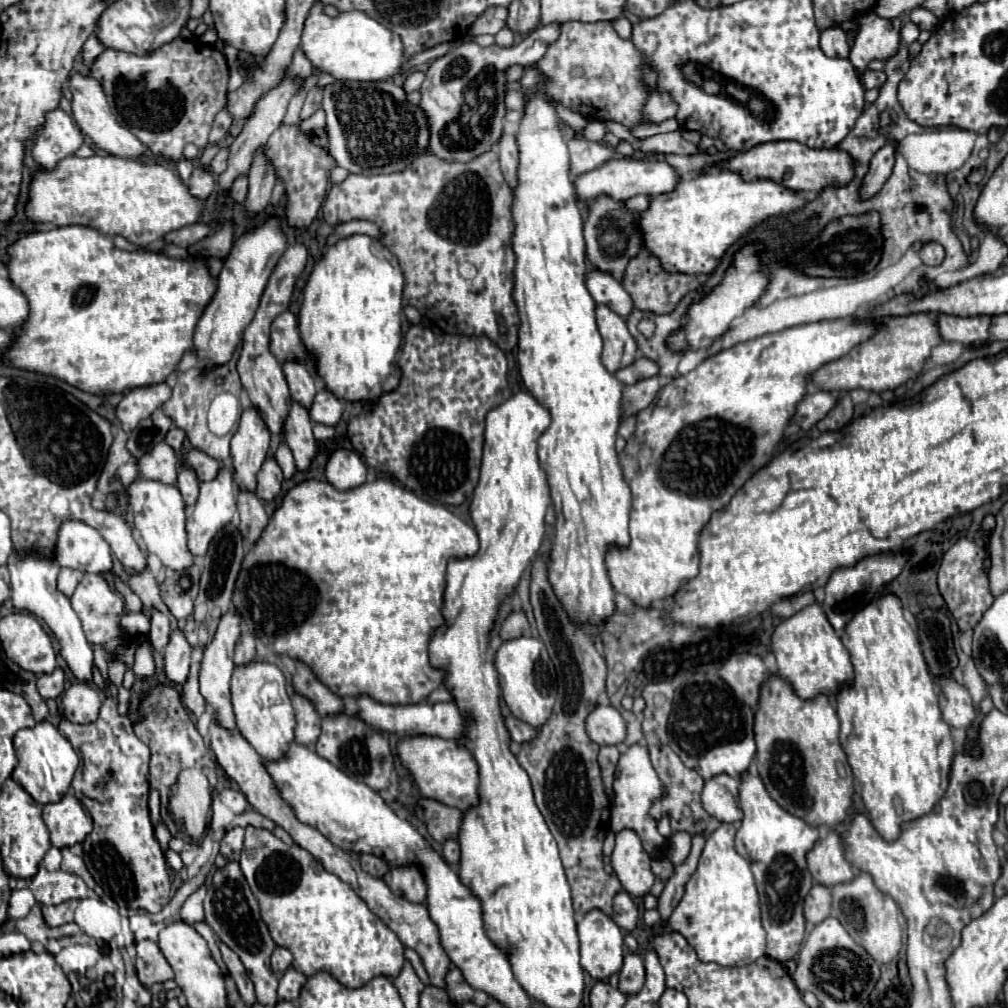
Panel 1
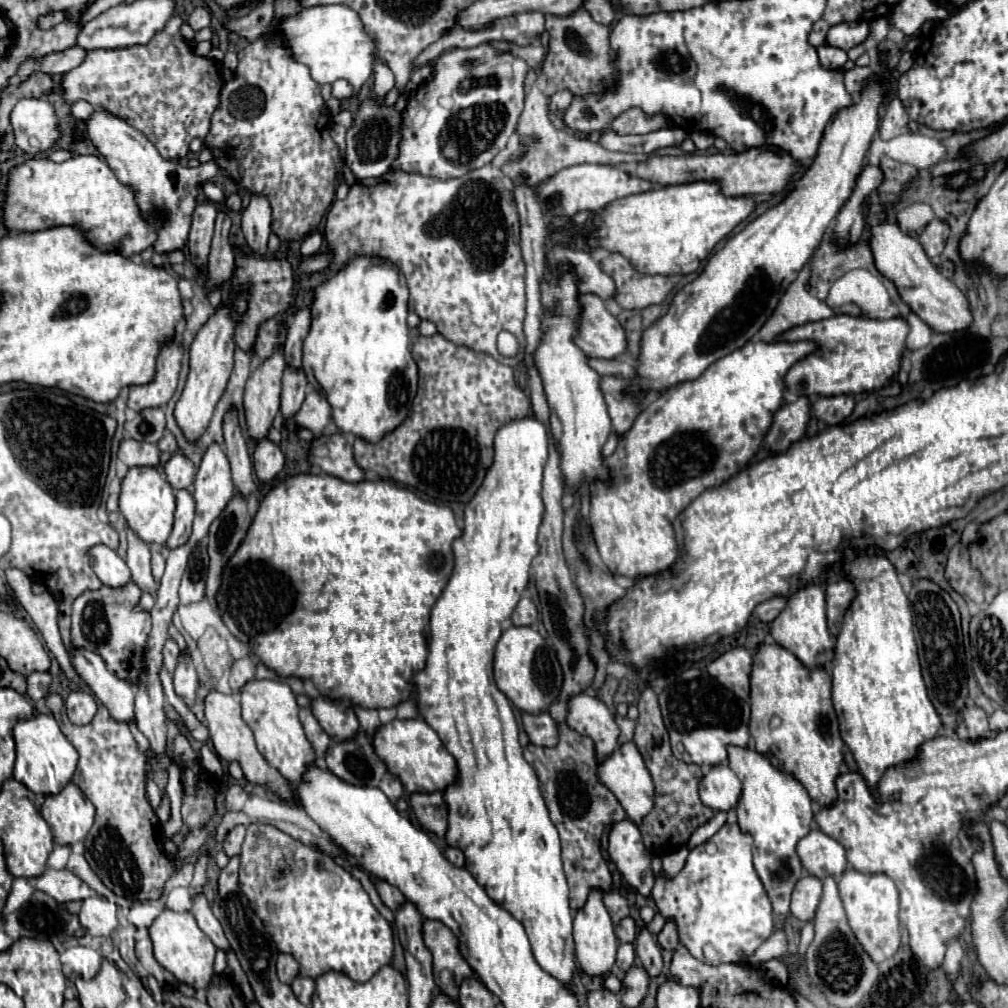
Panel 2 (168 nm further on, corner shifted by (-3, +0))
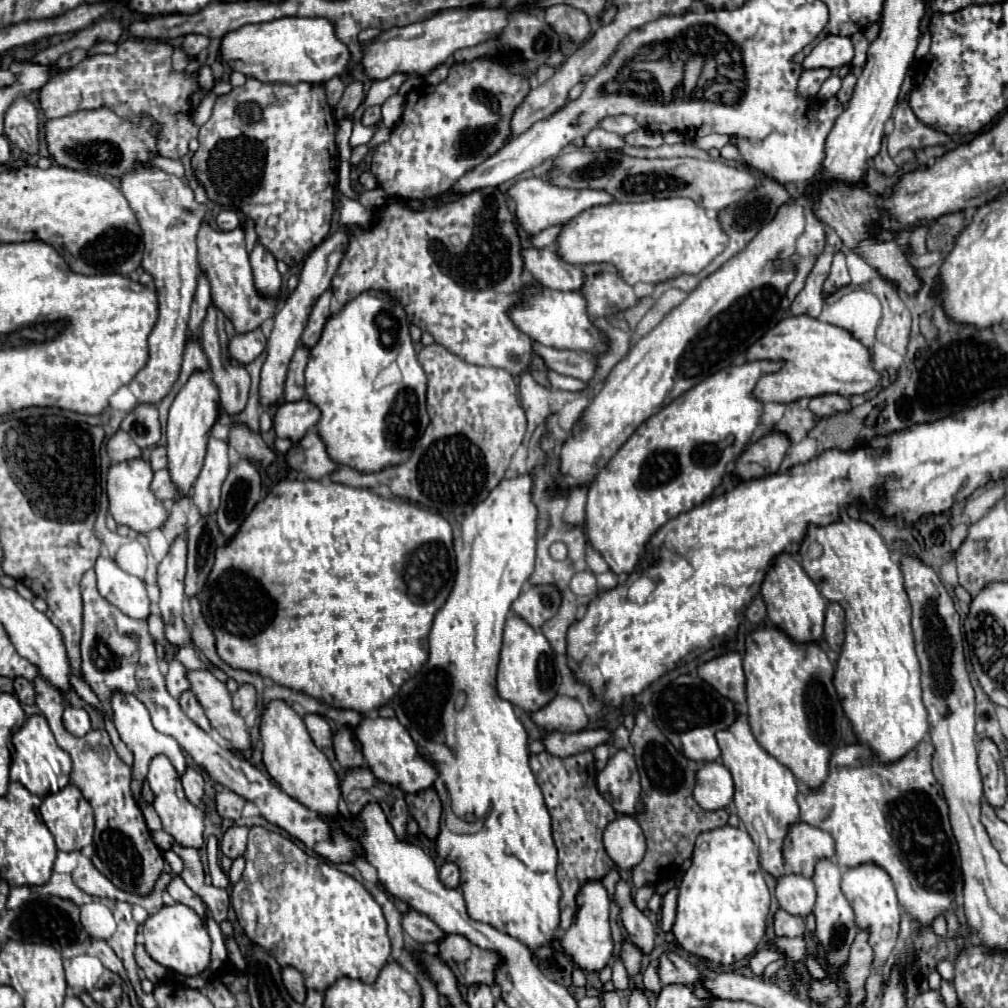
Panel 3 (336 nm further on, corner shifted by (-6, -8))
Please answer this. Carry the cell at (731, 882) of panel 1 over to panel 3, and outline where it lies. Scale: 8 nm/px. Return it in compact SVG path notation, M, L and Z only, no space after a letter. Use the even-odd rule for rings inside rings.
M725 825L721 829L711 829L697 837L697 845L691 857L691 867L685 871L681 879L673 935L685 951L729 967L735 961L753 955L755 949L759 947L767 929L769 903L771 895L759 867L759 851L751 841L749 833L745 829L737 829L731 825Z

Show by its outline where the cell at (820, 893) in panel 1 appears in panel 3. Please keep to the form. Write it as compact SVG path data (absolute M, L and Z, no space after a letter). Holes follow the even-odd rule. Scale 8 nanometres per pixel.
M785 875L775 879L775 897L781 905L791 915L807 917L813 911L815 905L815 885L809 877L801 875Z

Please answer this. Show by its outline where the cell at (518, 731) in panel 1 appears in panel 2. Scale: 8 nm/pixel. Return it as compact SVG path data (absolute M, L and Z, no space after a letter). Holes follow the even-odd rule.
M548 713L540 715L522 715L522 729L530 737L530 743L542 747L554 747L558 743L558 729L556 723Z

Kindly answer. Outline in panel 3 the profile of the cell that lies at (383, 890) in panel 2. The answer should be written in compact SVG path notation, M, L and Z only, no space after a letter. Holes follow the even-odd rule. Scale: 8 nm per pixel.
M409 911L403 915L403 931L405 937L413 943L441 943L447 933L443 929L439 929L429 917L417 913L417 911Z

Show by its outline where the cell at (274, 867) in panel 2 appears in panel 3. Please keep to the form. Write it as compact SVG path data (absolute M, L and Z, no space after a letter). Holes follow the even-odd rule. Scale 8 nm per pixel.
M263 827L249 829L249 845L245 851L247 867L243 877L231 891L231 905L237 921L251 943L261 945L281 967L295 967L305 977L305 987L325 993L341 977L373 983L391 955L387 923L381 907L369 891L353 877L327 865L323 859L307 855L291 839L271 833Z

